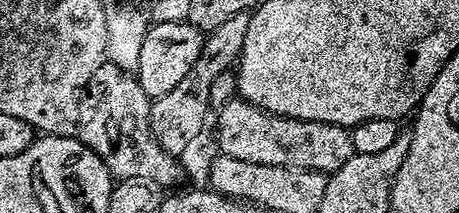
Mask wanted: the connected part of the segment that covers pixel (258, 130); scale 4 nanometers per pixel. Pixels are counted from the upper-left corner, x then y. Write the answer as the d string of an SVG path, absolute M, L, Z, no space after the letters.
M240 97L230 100L216 112L215 127L216 123L220 150L241 161L332 173L358 154L350 128L323 121L295 119L291 115L274 115L259 104Z

